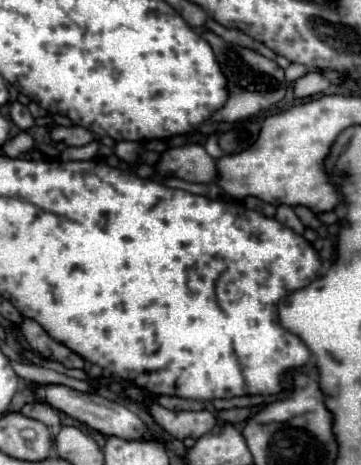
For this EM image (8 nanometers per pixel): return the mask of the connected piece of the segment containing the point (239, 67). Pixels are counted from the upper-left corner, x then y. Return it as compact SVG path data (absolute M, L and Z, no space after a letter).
M206 30L202 34L204 40L210 42L210 46L214 48L214 54L222 66L222 72L228 76L228 90L230 90L230 98L226 102L224 108L220 108L214 114L214 120L226 120L226 122L236 122L248 116L258 114L260 110L270 108L272 104L280 102L288 90L288 82L284 78L284 70L274 62L268 60L264 56L260 56L258 52L250 50L250 48L242 48L230 42L224 42L220 36L216 36L214 32Z

